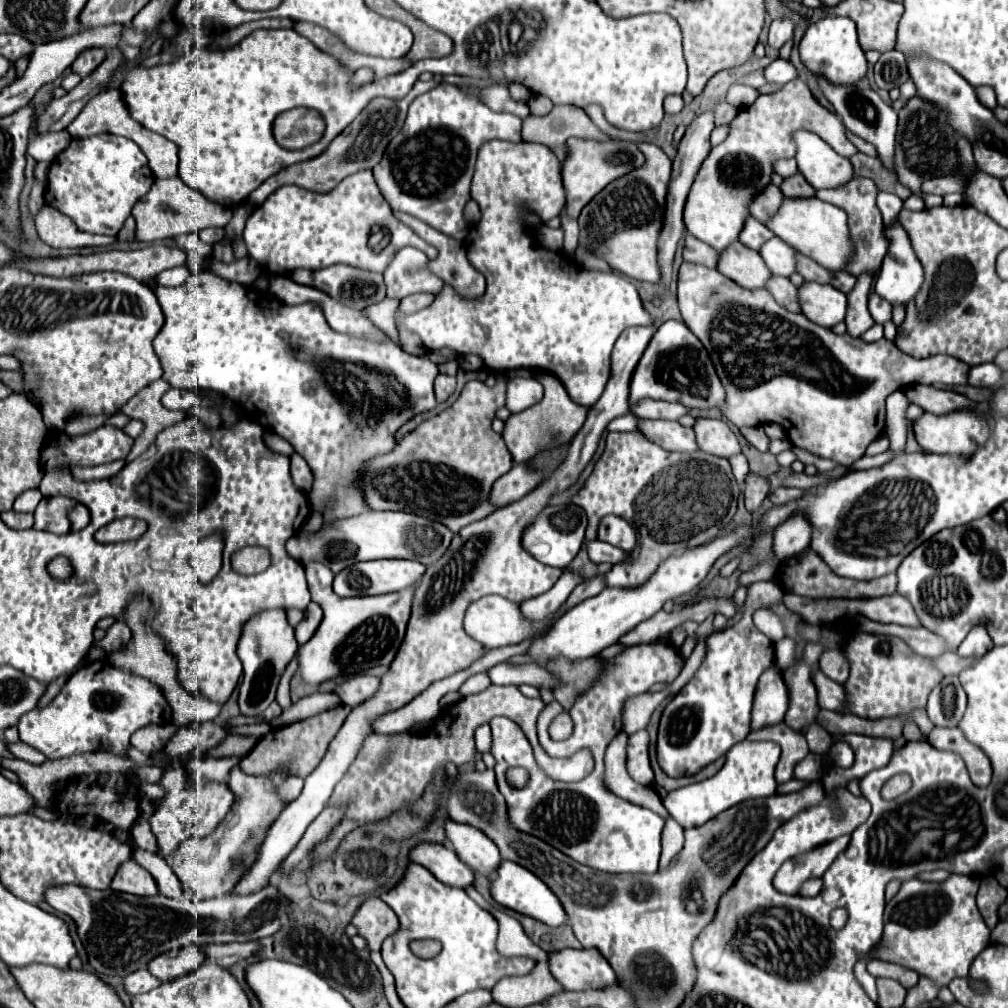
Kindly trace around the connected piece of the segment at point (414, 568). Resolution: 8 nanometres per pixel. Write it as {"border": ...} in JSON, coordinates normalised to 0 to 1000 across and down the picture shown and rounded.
{"border":[[[375,555],[375,557],[361,557],[343,563],[339,568],[331,572],[331,588],[337,592],[353,592],[353,590],[381,590],[393,588],[411,580],[421,570],[423,563],[415,557],[401,557],[401,555]]]}

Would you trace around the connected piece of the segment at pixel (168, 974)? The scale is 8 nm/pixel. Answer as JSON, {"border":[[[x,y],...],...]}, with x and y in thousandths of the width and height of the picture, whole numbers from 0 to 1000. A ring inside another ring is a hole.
{"border":[[[185,938],[183,941],[173,941],[151,951],[147,955],[147,963],[157,973],[163,975],[190,965],[192,961],[198,959],[200,953],[202,953],[202,945],[194,938]]]}

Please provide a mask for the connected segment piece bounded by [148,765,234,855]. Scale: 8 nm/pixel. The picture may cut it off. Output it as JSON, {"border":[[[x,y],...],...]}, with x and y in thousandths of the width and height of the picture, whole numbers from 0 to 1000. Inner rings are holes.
{"border":[[[165,761],[161,773],[157,775],[159,781],[165,785],[165,791],[161,795],[161,799],[155,803],[155,807],[147,813],[151,826],[157,832],[159,838],[159,848],[169,848],[171,844],[175,844],[175,840],[181,836],[181,832],[187,830],[202,830],[206,826],[210,826],[210,822],[218,816],[218,813],[226,807],[226,803],[230,801],[230,785],[226,781],[218,781],[218,779],[204,779],[200,787],[192,787],[186,774],[186,767],[183,761],[175,762]]]}

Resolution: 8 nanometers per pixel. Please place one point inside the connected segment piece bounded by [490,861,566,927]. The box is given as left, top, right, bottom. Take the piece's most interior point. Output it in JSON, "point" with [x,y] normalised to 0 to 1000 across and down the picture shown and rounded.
{"point":[510,880]}

